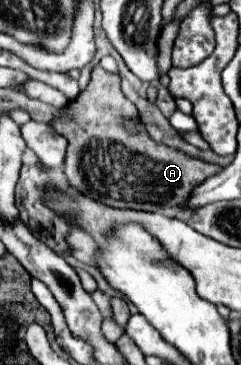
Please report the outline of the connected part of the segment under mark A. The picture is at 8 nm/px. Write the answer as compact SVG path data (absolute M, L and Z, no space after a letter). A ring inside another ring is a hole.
M96 65L88 87L68 111L52 121L52 127L68 141L64 175L70 189L114 209L156 211L162 207L178 207L188 199L192 187L222 169L152 141L138 121L138 133L128 133L124 127L126 117L136 121L138 111L122 95L118 75Z

